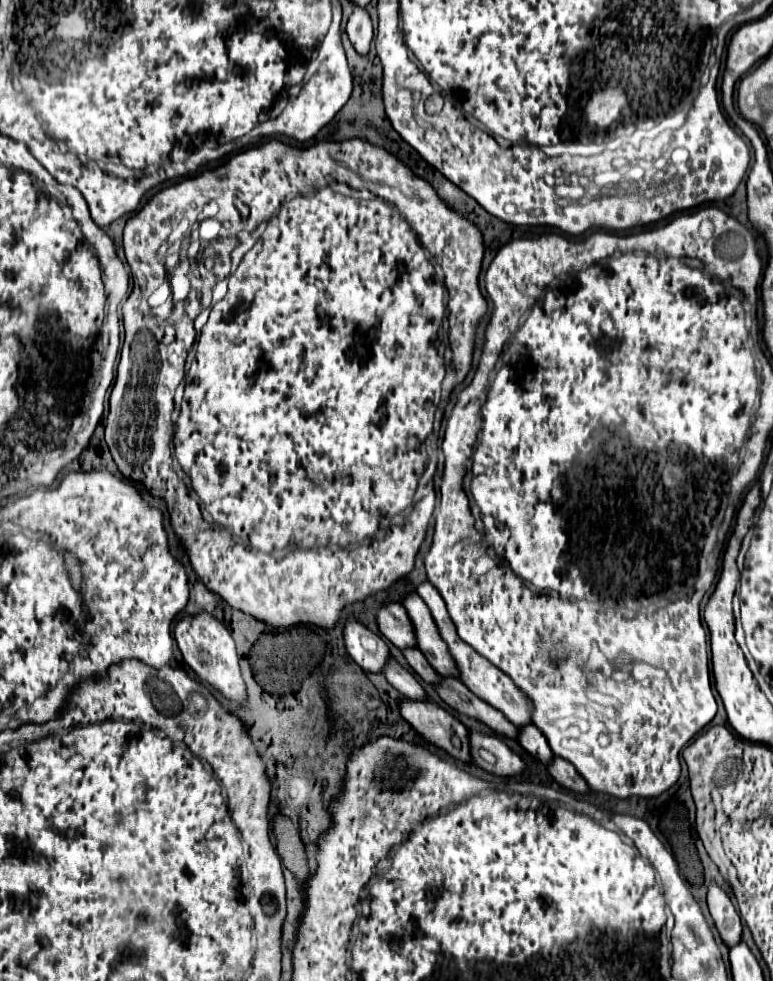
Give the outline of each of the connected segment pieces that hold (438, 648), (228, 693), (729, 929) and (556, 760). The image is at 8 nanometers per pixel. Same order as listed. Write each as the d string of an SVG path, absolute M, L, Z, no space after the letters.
M407 593L401 599L401 605L405 607L417 639L417 649L425 655L425 659L431 663L431 667L445 677L457 677L455 663L447 651L445 641L439 637L437 625L433 623L433 617L429 609L425 609L425 603L417 593Z
M199 613L195 617L183 617L175 625L173 635L175 635L175 641L181 649L181 653L183 653L185 663L195 671L195 675L203 683L211 685L227 701L233 701L241 707L247 705L247 687L245 687L245 681L241 677L237 651L235 651L235 641L221 621L217 621L215 617L211 617L207 613Z
M717 883L709 885L707 891L707 905L711 911L711 917L715 921L717 931L721 933L721 939L731 947L737 941L741 941L741 919L735 911L729 895L725 889L721 889Z
M553 755L553 759L549 761L547 771L561 787L567 787L567 789L577 791L577 793L587 793L589 791L585 779L575 771L575 767L569 761L565 761L557 755Z

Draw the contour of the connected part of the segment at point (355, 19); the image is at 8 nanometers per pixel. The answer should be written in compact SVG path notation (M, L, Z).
M357 5L353 7L347 21L347 35L357 53L361 55L369 53L369 45L373 39L373 23L367 7L357 7Z

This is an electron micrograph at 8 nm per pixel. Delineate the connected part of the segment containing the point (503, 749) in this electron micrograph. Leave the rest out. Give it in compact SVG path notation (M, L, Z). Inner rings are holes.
M469 729L469 747L471 747L471 757L477 765L481 765L485 771L493 773L493 775L501 775L501 777L511 777L517 775L525 769L525 763L521 761L519 755L515 755L501 739L493 737L493 735L485 735L479 733L475 729ZM479 749L485 749L489 753L495 755L495 763L487 763L479 757Z

